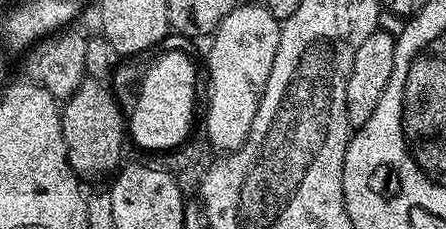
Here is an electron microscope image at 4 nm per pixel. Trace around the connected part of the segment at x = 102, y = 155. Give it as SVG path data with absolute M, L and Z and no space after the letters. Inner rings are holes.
M93 79L83 81L82 86L74 90L71 97L65 98L61 106L62 134L68 151L68 163L79 178L102 177L105 173L113 174L119 168L118 160L122 157L122 140L127 140L128 129L124 124L124 111L118 106L117 99L103 82Z

